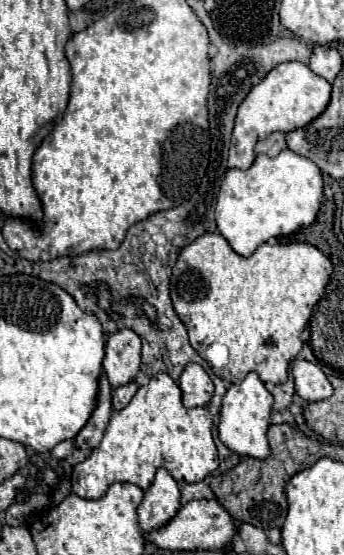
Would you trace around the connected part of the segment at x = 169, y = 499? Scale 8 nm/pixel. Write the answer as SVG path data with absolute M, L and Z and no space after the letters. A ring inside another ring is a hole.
M157 469L153 483L137 507L139 527L143 531L153 531L165 525L165 521L169 521L169 517L173 517L179 507L179 487L175 479L165 469Z

